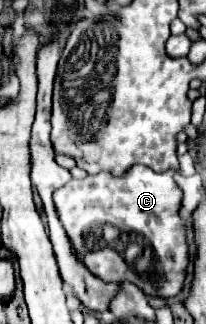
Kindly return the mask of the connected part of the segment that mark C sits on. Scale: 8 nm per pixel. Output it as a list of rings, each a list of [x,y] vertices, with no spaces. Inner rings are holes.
[[[135,164],[131,166],[123,176],[113,176],[109,172],[101,172],[97,176],[87,176],[83,180],[71,180],[65,186],[61,186],[59,190],[55,190],[53,194],[53,204],[57,210],[57,216],[61,220],[61,226],[67,234],[67,238],[73,244],[73,250],[77,252],[79,260],[83,262],[83,266],[95,274],[97,278],[105,280],[105,282],[133,282],[135,286],[139,286],[147,296],[155,296],[155,298],[173,298],[183,290],[185,278],[187,278],[187,266],[189,266],[189,248],[187,248],[187,232],[185,232],[185,222],[181,218],[181,198],[183,192],[177,186],[177,182],[173,180],[173,176],[179,174],[179,170],[167,170],[167,172],[153,172],[147,166]],[[103,224],[111,224],[115,228],[119,228],[121,232],[147,232],[145,240],[151,246],[151,266],[145,270],[137,270],[133,266],[129,266],[125,262],[125,258],[115,252],[115,250],[89,250],[87,248],[87,234],[93,228],[99,228]]]

